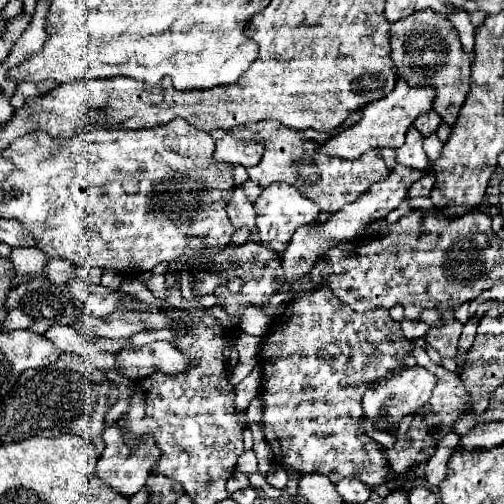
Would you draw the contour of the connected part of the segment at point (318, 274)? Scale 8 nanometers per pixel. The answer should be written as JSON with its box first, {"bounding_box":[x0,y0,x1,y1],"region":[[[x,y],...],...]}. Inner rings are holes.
{"bounding_box":[260,260,412,486],"region":[[[318,260],[313,267],[310,278],[315,289],[288,304],[284,314],[278,316],[274,330],[260,346],[262,430],[274,452],[274,460],[286,470],[294,468],[300,474],[324,474],[332,482],[350,476],[362,480],[366,486],[376,486],[388,478],[388,462],[382,446],[368,438],[356,422],[362,418],[360,398],[366,386],[392,370],[402,370],[398,358],[410,354],[412,344],[402,334],[400,322],[392,320],[388,314],[358,314],[346,306],[323,282],[324,276],[331,273],[326,260]]]}

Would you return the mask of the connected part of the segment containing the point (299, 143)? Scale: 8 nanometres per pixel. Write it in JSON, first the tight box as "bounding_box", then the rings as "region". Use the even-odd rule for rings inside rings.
{"bounding_box":[232,122,390,214],"region":[[[258,122],[258,124],[248,124],[248,126],[238,126],[232,132],[242,140],[250,140],[258,136],[266,144],[260,164],[250,168],[250,180],[254,180],[260,188],[266,188],[274,182],[296,184],[298,190],[302,190],[302,194],[306,194],[316,206],[320,206],[321,211],[330,214],[358,200],[366,190],[370,190],[374,182],[382,182],[390,174],[382,158],[378,158],[376,150],[362,154],[354,162],[346,162],[342,158],[330,158],[330,156],[318,154],[314,150],[312,140],[302,138],[300,132],[294,132],[278,122]]]}

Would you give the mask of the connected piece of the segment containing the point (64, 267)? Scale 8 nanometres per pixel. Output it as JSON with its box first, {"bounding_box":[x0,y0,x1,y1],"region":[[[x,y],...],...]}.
{"bounding_box":[46,258,78,284],"region":[[[52,258],[50,260],[50,266],[46,268],[46,278],[50,278],[54,284],[68,284],[70,280],[78,278],[76,264],[70,262],[70,260]]]}

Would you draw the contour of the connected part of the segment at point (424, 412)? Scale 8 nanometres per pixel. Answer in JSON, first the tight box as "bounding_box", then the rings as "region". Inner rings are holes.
{"bounding_box":[386,346,470,472],"region":[[[414,346],[414,348],[412,348],[412,356],[416,358],[416,364],[428,368],[428,370],[436,376],[438,382],[436,382],[436,386],[434,386],[434,390],[432,390],[430,400],[428,400],[428,402],[418,410],[418,414],[412,418],[406,438],[398,438],[396,444],[394,444],[394,448],[388,448],[388,450],[386,450],[386,452],[388,452],[390,466],[392,466],[392,470],[396,470],[396,472],[402,472],[406,466],[414,464],[414,456],[418,456],[420,452],[424,454],[424,456],[420,456],[420,458],[428,460],[430,454],[434,452],[434,446],[438,444],[438,440],[440,440],[444,434],[450,432],[450,426],[454,424],[454,420],[458,420],[458,416],[462,416],[462,412],[466,412],[466,410],[470,408],[466,388],[464,388],[464,384],[462,384],[462,380],[458,378],[456,372],[450,372],[450,370],[446,370],[444,366],[434,364],[434,362],[428,358],[428,354],[426,354],[424,348],[416,348],[416,346]]]}

